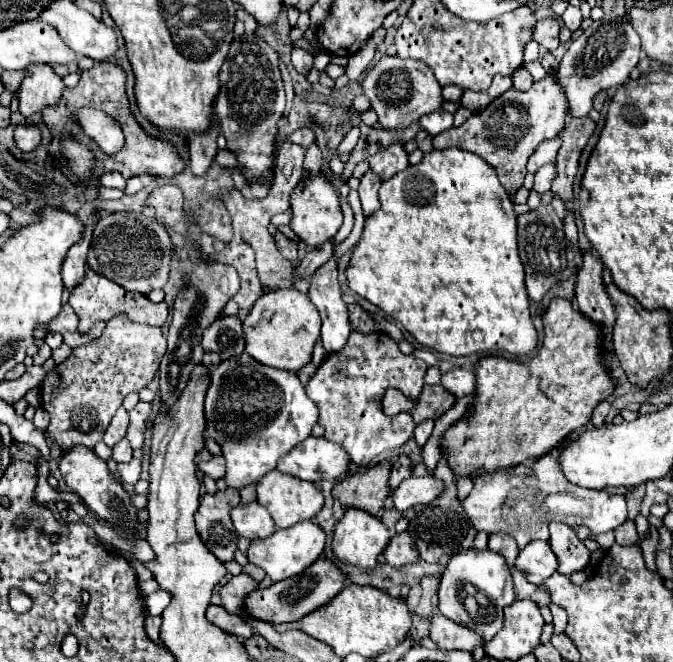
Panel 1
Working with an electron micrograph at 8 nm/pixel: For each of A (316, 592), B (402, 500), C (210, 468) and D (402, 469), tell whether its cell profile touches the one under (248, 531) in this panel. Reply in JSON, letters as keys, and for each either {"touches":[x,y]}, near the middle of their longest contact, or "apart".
{"A":"apart","B":"apart","C":"apart","D":"apart"}

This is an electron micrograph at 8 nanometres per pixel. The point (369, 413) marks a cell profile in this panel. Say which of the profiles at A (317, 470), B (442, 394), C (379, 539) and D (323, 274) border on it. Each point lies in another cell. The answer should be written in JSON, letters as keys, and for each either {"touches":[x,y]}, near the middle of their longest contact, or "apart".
{"A":{"touches":[341,447]},"B":{"touches":[418,395]},"C":"apart","D":{"touches":[343,346]}}

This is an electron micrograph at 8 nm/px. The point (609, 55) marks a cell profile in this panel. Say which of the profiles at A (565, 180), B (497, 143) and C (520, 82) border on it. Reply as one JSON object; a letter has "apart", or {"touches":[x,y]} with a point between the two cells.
{"A":{"touches":[578,117]},"B":{"touches":[564,94]},"C":"apart"}

